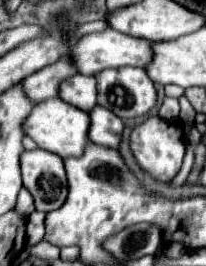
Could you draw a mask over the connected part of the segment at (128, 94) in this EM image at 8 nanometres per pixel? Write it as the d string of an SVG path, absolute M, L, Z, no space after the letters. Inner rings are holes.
M141 67L105 69L95 79L97 103L121 119L143 117L157 103L155 85Z

